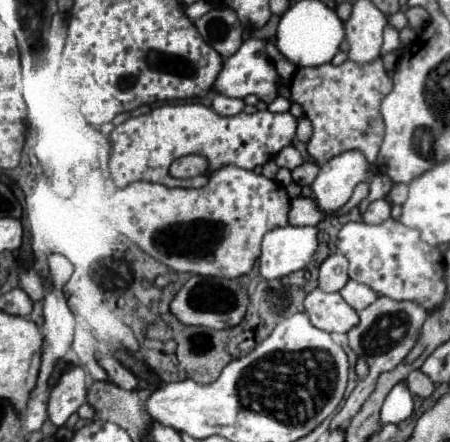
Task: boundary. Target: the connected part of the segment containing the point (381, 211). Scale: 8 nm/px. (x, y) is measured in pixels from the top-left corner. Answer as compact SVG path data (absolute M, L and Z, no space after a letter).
M384 198L372 202L372 204L368 206L368 210L364 212L364 216L362 216L362 220L364 220L366 224L382 224L382 222L388 220L388 218L390 218L390 204L388 204Z

